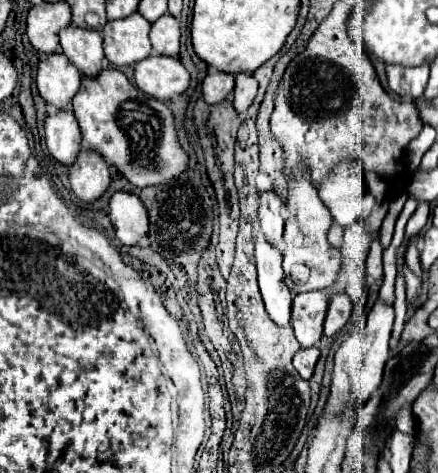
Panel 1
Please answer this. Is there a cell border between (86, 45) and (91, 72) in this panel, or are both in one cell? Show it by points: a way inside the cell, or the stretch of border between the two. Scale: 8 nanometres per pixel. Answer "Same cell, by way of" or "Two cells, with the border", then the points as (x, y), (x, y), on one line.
Same cell, by way of (90, 59)

